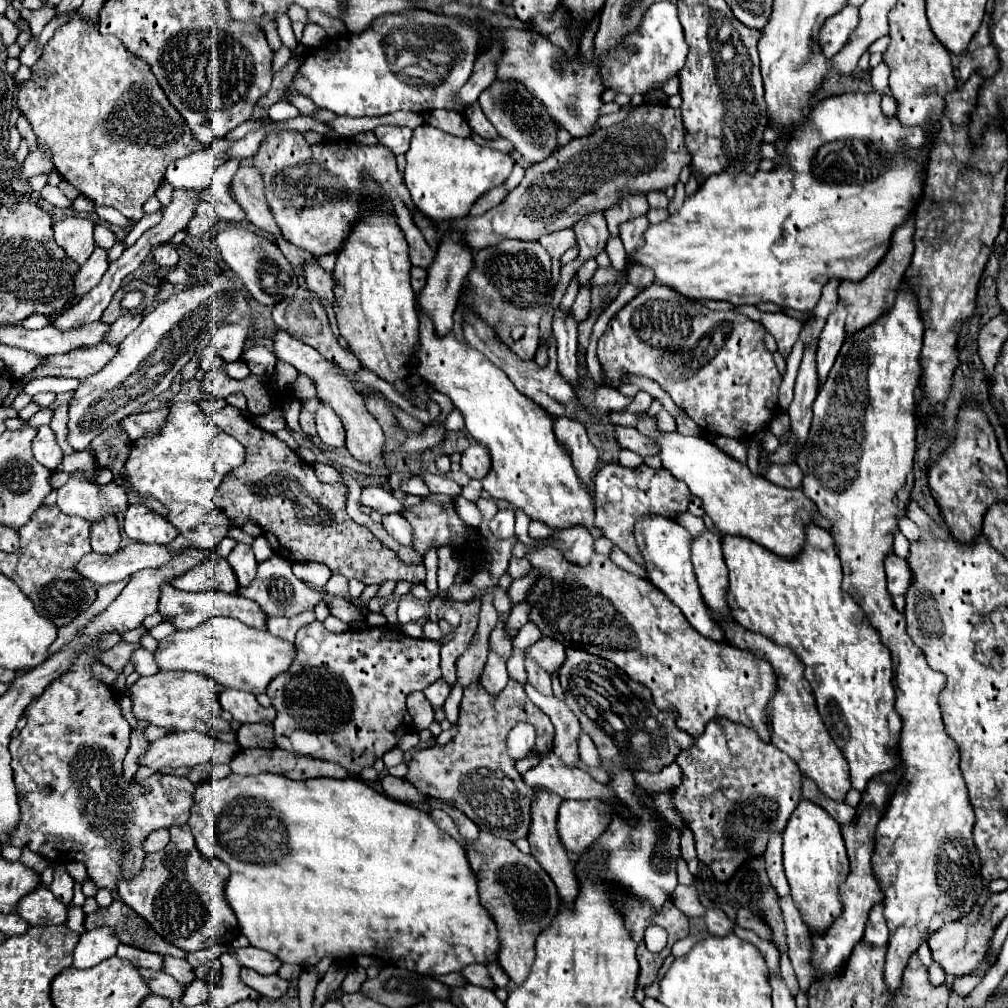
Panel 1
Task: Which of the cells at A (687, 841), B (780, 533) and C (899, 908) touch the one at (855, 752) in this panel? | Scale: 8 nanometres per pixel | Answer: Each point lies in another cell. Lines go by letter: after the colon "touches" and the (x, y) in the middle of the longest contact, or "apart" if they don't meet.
A: apart
B: touches (770, 549)
C: touches (876, 631)

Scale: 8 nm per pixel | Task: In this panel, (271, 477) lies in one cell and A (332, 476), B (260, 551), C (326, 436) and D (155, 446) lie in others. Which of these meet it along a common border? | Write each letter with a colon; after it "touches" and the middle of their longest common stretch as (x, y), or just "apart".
A: touches (322, 481)
B: touches (268, 543)
C: apart
D: touches (232, 437)

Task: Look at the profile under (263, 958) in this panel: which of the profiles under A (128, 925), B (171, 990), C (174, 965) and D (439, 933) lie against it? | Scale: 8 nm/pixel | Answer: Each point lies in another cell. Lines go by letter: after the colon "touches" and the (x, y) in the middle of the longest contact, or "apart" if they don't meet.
A: apart
B: apart
C: apart
D: touches (267, 951)

